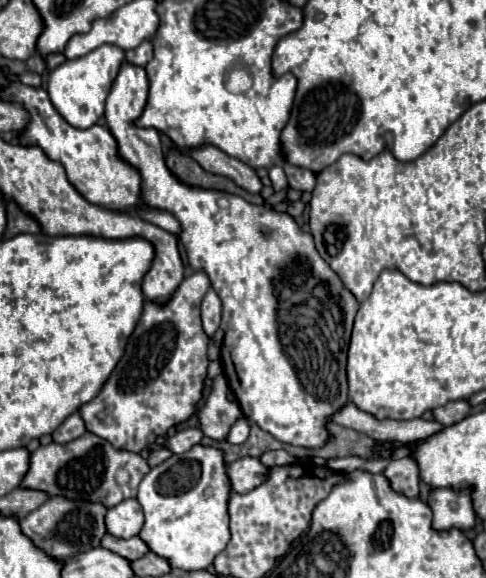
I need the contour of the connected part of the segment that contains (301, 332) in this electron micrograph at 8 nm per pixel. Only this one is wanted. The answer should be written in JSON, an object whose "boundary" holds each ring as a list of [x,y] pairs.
{"boundary":[[[124,60],[106,100],[106,122],[118,142],[118,152],[126,162],[140,170],[142,198],[150,206],[168,210],[180,220],[180,240],[186,248],[190,266],[194,270],[204,270],[210,276],[212,288],[222,300],[222,368],[238,398],[242,414],[280,442],[318,448],[328,436],[324,422],[348,402],[346,352],[358,300],[342,286],[338,274],[318,256],[312,234],[302,232],[292,216],[274,212],[262,204],[250,204],[236,194],[186,186],[170,174],[160,150],[158,130],[134,126],[134,120],[146,106],[148,88],[150,80],[146,70]]]}

